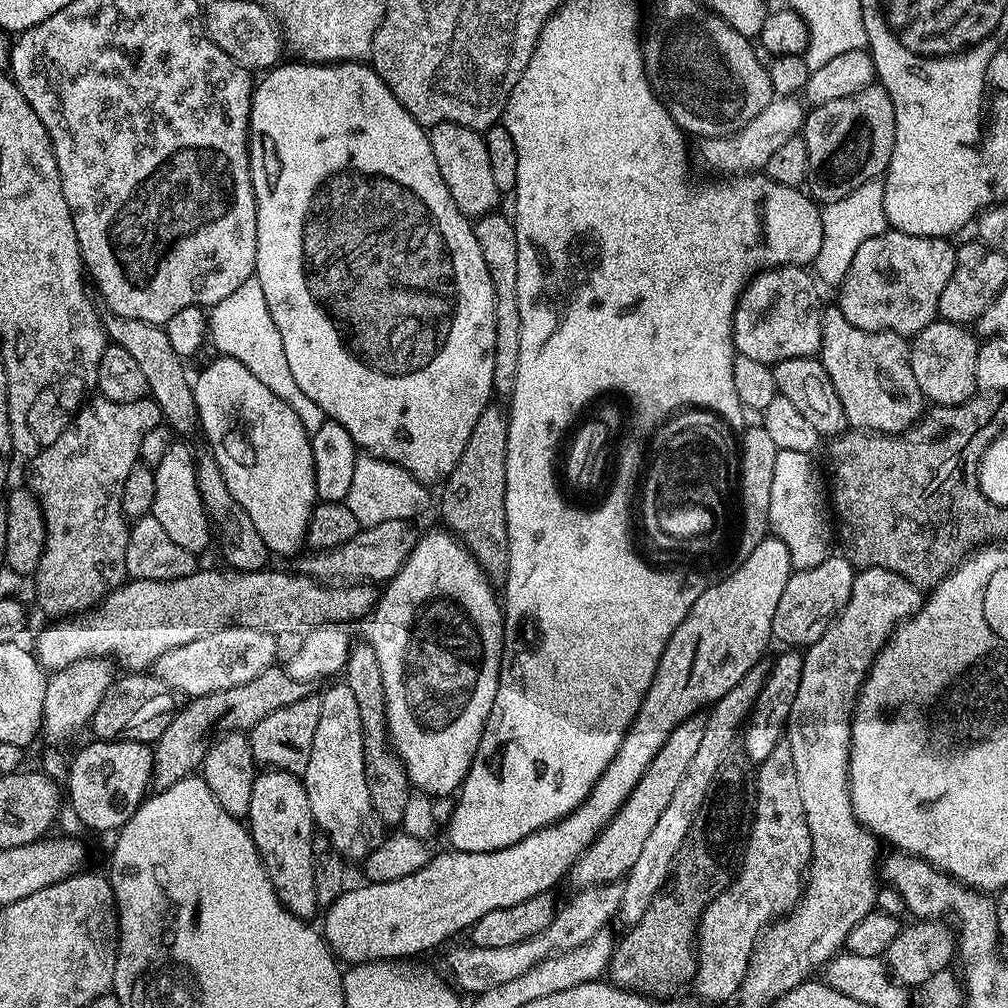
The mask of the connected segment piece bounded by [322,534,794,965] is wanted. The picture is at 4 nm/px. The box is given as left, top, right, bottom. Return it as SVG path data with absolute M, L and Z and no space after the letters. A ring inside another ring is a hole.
M769 534L762 542L758 542L758 546L754 550L754 554L750 554L750 558L746 558L746 562L736 564L733 572L723 580L717 579L715 582L709 583L705 587L704 592L698 598L698 602L694 602L694 606L690 606L690 610L686 614L686 618L682 618L682 622L678 626L678 630L674 630L674 634L670 638L670 642L662 650L660 661L658 662L658 670L654 674L654 678L650 682L650 686L644 695L644 701L640 704L640 709L636 711L636 717L632 720L632 724L628 727L628 733L622 738L622 742L618 746L618 750L614 754L614 758L610 758L610 764L606 766L606 770L602 770L602 774L598 778L598 782L592 787L590 793L582 803L575 808L569 816L562 817L554 824L547 824L545 828L540 828L537 832L531 832L526 838L522 838L518 842L514 842L514 846L506 846L502 850L494 850L493 852L458 852L455 850L447 850L448 852L440 852L429 859L426 866L422 866L422 870L418 870L414 874L406 874L406 878L398 878L394 882L364 882L361 888L349 887L344 893L334 901L333 904L327 905L324 916L324 928L322 927L322 935L328 941L328 947L341 961L348 960L349 965L353 964L375 964L377 962L396 962L399 956L416 956L419 952L428 952L431 948L439 946L443 940L448 940L451 936L456 936L460 931L471 929L472 925L478 922L478 918L482 918L482 914L490 914L490 910L498 910L499 908L509 908L510 906L518 906L518 902L526 902L535 896L543 896L551 893L552 887L559 880L563 881L568 873L572 871L574 862L578 862L578 858L590 846L590 842L595 840L596 835L610 822L610 818L614 818L614 814L618 812L622 806L622 802L630 796L630 790L634 790L634 786L638 784L638 778L642 778L642 774L646 772L646 766L654 760L654 754L658 754L658 750L662 748L662 742L666 742L666 738L670 736L672 731L679 726L684 720L688 720L697 715L701 710L707 709L713 705L716 700L722 698L728 690L732 690L737 686L738 682L742 682L742 678L746 678L746 674L751 668L757 667L761 663L760 659L764 656L768 644L773 643L772 623L774 622L774 609L778 606L778 598L782 598L782 590L786 590L786 582L792 577L793 566L790 562L790 550L786 550L786 542L782 542L778 537Z

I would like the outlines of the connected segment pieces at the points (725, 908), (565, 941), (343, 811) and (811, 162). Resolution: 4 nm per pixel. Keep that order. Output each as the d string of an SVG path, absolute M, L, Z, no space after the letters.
M787 742L774 746L774 750L755 769L754 787L756 805L752 815L752 829L744 851L738 860L738 871L727 888L717 891L704 907L696 926L696 992L708 1004L720 1004L739 993L742 978L750 966L752 952L769 923L783 917L796 907L804 891L808 861L812 858L810 826L806 826L806 810L802 810L802 794L798 794L798 774L794 771L794 758Z
M623 883L596 884L593 888L582 888L575 893L576 897L568 905L557 911L555 918L538 934L529 940L518 942L514 946L494 946L493 948L456 948L448 956L448 968L452 971L451 979L461 993L479 994L494 986L502 986L502 982L510 982L535 964L541 964L549 956L565 952L574 946L582 946L594 934L603 931L608 919L615 917L622 902Z
M337 682L322 692L320 705L322 715L314 733L314 746L310 746L310 762L302 773L306 798L310 798L312 822L345 861L363 862L380 843L382 825L370 806L370 790L366 790L358 701L348 684Z
M875 82L849 97L813 107L804 117L802 135L808 155L807 191L821 205L838 202L850 190L858 190L862 182L883 177L888 171L896 141L894 102L890 102L886 89Z

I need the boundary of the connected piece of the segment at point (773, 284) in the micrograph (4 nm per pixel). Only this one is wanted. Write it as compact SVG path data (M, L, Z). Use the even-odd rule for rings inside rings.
M800 266L769 268L749 280L736 302L732 323L732 341L739 355L771 366L786 358L815 357L819 353L824 325L821 289L804 272Z

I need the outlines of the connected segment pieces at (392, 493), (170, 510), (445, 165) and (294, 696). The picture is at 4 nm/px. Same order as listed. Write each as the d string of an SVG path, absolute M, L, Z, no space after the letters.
M367 454L357 455L354 479L350 481L347 506L361 526L378 526L378 522L415 521L415 516L428 504L429 489L413 478L402 466Z
M172 444L161 454L160 461L154 464L154 506L150 513L158 518L158 523L166 529L166 535L176 545L193 554L206 551L214 540L212 526L202 506L202 494L198 494L197 459L197 453L192 453L184 444Z
M438 122L427 129L430 150L434 150L434 162L438 162L438 171L442 173L442 182L450 190L458 210L469 218L485 216L493 211L502 200L502 193L494 183L490 171L490 154L486 154L486 142L475 128L467 128L458 122Z
M273 666L262 670L258 678L242 682L242 686L189 699L185 703L188 705L185 708L183 705L155 737L151 787L156 792L165 792L170 786L174 786L174 782L193 775L203 765L208 748L217 734L247 733L258 722L262 722L266 714L282 710L282 706L290 706L290 702L298 702L309 694L309 685L290 678L283 667Z

